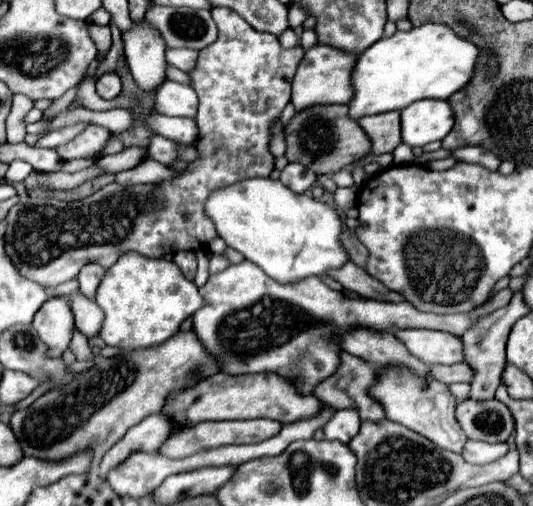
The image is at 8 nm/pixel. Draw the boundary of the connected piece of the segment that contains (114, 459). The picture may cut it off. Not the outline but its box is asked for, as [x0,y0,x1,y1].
[100,413,172,479]

